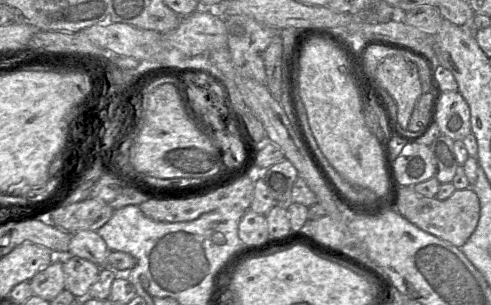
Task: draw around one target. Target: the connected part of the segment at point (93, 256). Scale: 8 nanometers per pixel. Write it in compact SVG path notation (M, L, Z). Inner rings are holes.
M82 230L72 234L68 254L86 259L100 268L105 268L106 258L110 251L96 231Z

